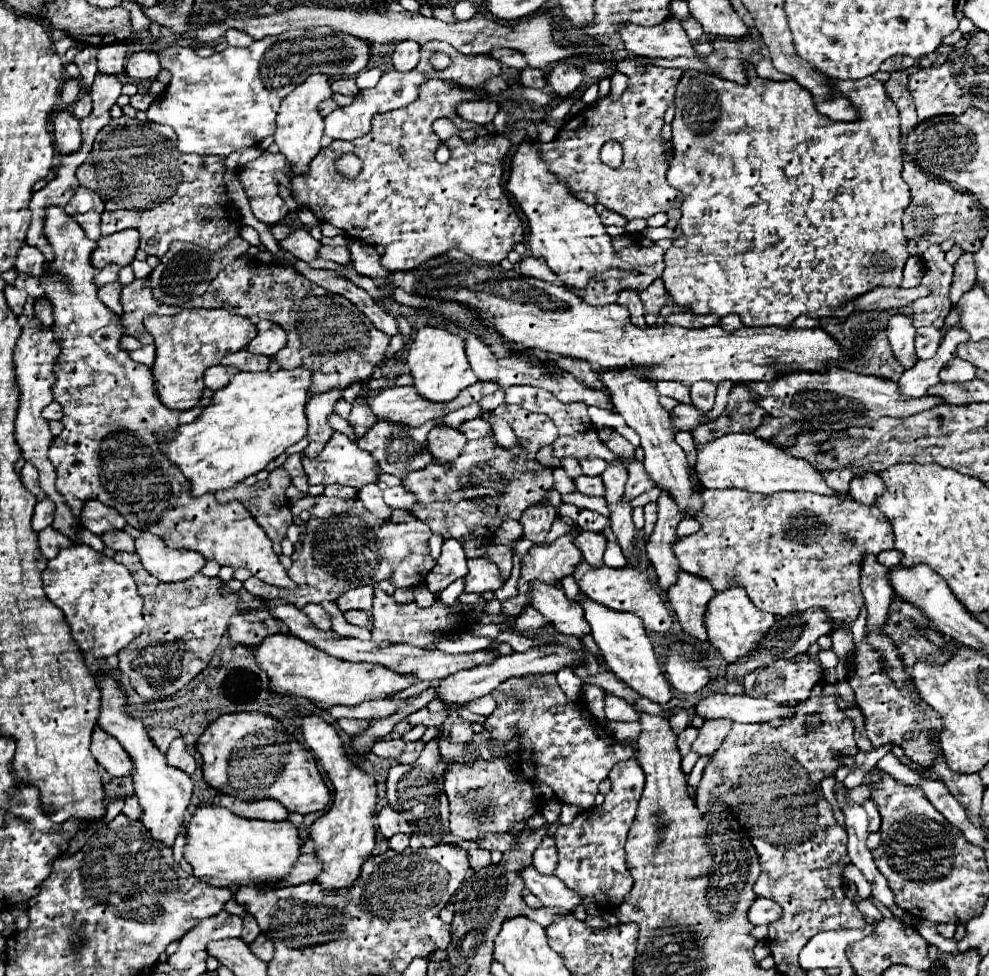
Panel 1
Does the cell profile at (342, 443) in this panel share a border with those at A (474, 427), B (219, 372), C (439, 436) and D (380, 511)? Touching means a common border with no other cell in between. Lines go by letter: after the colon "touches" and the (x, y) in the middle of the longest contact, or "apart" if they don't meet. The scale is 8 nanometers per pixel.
A: apart
B: apart
C: apart
D: touches (366, 483)

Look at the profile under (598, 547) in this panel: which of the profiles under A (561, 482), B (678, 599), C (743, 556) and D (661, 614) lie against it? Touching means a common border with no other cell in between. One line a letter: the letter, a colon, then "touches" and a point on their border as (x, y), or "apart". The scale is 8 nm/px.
A: apart
B: apart
C: apart
D: touches (591, 565)

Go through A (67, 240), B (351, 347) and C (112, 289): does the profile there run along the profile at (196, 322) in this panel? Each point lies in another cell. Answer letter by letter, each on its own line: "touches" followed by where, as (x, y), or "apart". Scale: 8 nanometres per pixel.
A: touches (161, 399)
B: touches (224, 309)
C: apart

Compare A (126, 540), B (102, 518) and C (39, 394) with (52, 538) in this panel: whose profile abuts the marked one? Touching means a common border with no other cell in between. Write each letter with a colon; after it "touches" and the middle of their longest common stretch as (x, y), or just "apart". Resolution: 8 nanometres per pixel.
A: apart
B: apart
C: touches (63, 533)

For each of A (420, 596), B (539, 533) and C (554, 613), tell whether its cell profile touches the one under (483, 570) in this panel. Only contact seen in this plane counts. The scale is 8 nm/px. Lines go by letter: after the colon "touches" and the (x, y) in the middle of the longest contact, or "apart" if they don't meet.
A: apart
B: apart
C: apart

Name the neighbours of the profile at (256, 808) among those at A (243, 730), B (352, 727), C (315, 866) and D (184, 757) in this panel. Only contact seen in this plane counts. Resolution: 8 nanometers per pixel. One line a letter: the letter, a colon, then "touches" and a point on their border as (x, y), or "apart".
A: touches (255, 800)
B: apart
C: apart
D: apart

